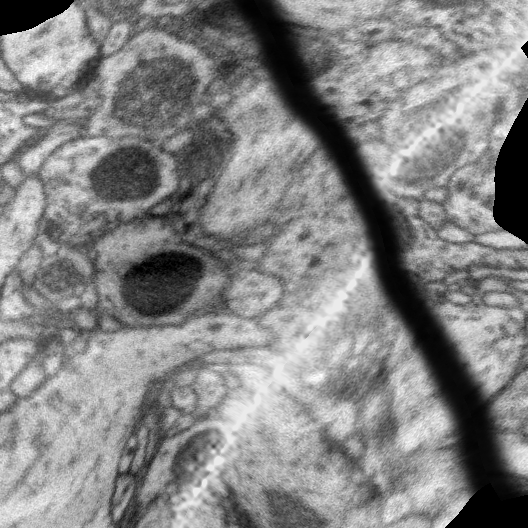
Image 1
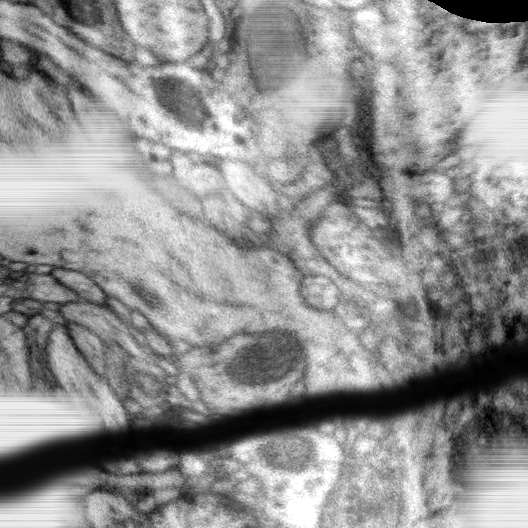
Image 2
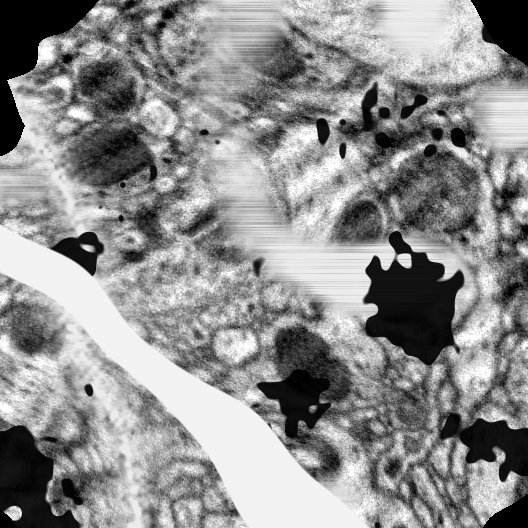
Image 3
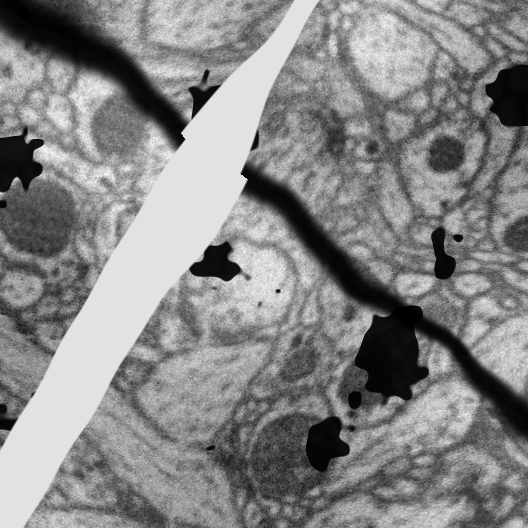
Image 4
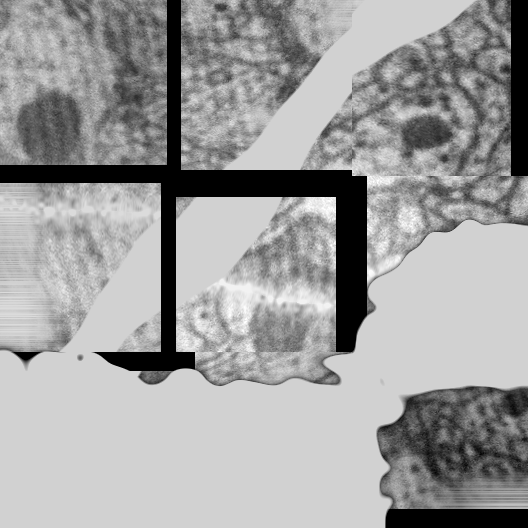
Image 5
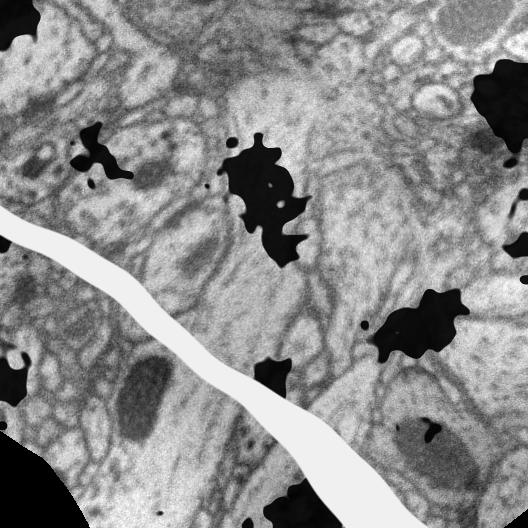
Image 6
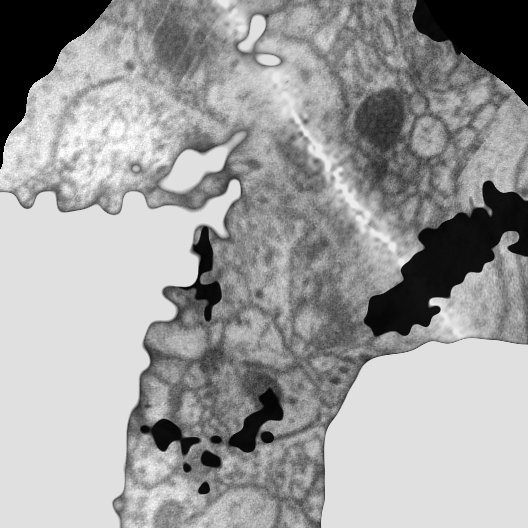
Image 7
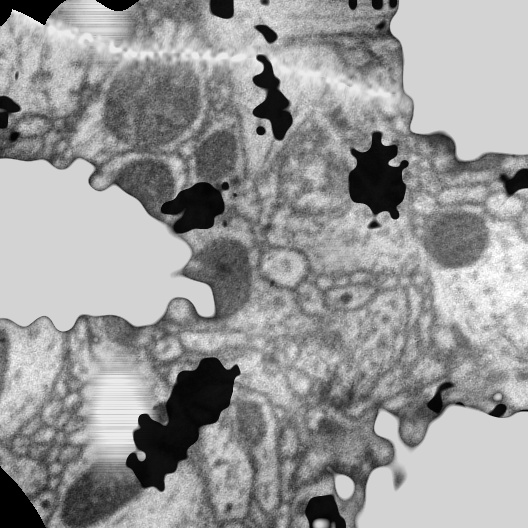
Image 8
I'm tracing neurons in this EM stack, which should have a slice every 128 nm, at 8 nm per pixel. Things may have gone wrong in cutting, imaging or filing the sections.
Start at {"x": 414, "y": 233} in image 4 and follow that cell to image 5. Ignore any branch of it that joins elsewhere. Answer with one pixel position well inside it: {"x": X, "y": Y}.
{"x": 484, "y": 216}

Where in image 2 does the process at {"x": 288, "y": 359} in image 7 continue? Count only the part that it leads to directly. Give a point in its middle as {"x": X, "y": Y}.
{"x": 320, "y": 291}

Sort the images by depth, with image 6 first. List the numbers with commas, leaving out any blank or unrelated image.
6, 2, 1, 3, 8, 4, 5, 7

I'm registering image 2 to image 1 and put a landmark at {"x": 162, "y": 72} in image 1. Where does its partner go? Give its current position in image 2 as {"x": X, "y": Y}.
{"x": 303, "y": 469}

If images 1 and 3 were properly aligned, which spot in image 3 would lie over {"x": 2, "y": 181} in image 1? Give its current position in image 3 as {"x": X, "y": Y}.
{"x": 504, "y": 340}

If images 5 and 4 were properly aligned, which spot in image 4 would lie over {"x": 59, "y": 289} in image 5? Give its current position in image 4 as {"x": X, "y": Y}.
{"x": 195, "y": 286}

